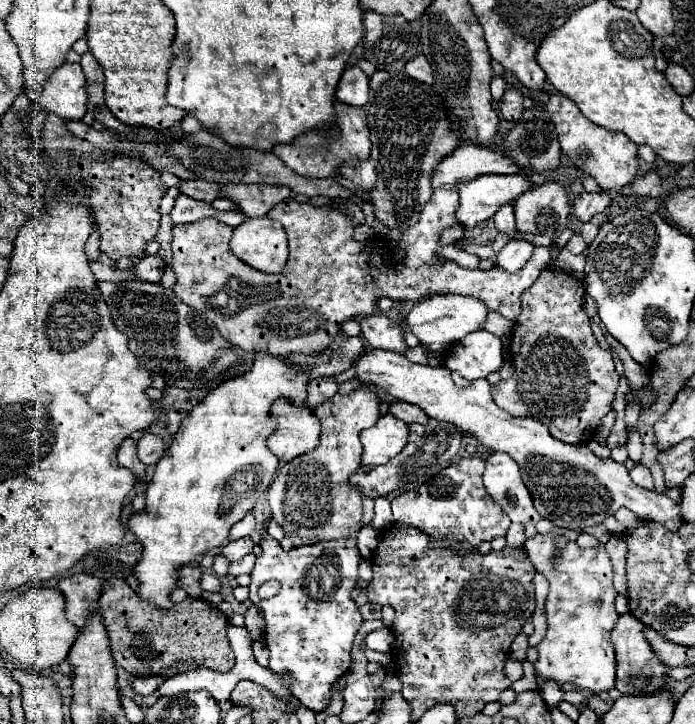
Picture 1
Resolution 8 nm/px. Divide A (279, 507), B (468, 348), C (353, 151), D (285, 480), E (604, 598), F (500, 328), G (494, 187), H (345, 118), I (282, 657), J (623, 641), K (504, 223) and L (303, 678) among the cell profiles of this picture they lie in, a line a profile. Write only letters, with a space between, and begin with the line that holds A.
A D
B
C H
E
F
G
I L
J
K

